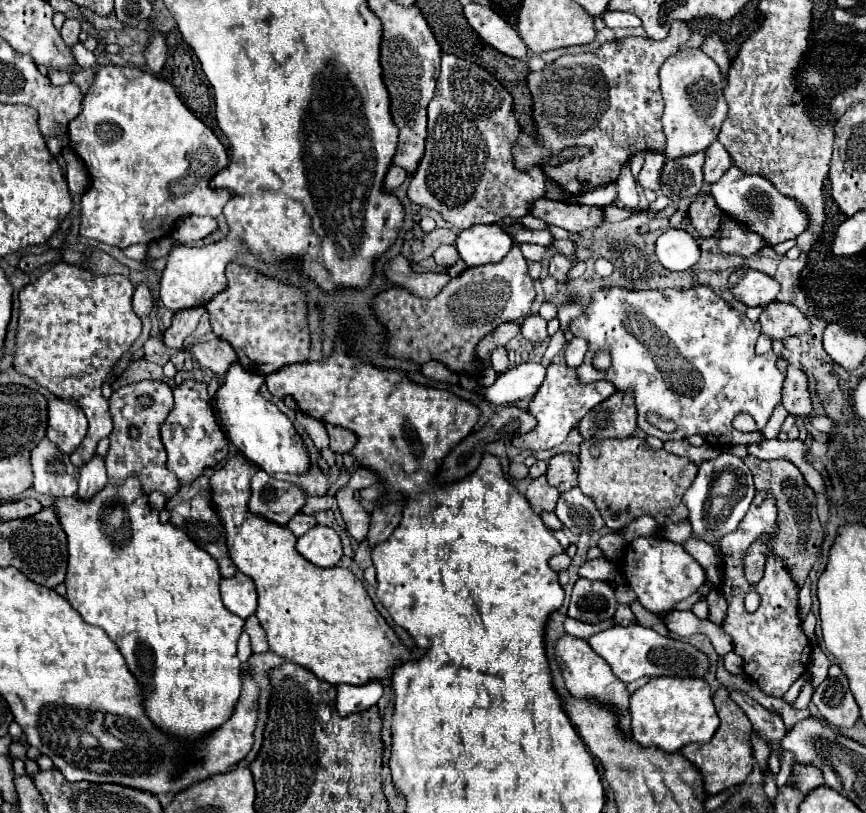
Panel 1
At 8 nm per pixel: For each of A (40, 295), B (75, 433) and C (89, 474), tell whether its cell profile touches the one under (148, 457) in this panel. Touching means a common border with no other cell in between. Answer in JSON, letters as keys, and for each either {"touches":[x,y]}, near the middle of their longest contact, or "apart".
{"A":{"touches":[111,417]},"B":"apart","C":{"touches":[106,468]}}

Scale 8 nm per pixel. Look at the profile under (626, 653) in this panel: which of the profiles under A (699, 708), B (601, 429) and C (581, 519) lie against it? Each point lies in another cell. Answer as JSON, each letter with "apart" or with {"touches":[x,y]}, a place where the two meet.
{"A":{"touches":[678,676]},"B":"apart","C":"apart"}

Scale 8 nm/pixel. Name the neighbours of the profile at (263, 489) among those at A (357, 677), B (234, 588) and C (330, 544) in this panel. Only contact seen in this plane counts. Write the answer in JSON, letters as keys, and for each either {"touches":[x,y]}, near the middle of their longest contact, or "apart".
{"A":{"touches":[255,513]},"B":"apart","C":"apart"}

